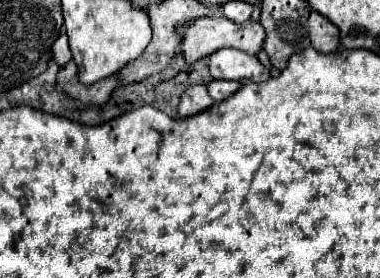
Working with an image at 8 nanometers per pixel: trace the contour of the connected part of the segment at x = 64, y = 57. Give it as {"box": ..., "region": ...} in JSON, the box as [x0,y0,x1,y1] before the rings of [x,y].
{"box":[53,34,71,66],"region":[[[61,34],[57,38],[57,42],[53,44],[53,60],[63,66],[71,60],[71,50],[69,50],[69,44],[67,44],[67,34]]]}

